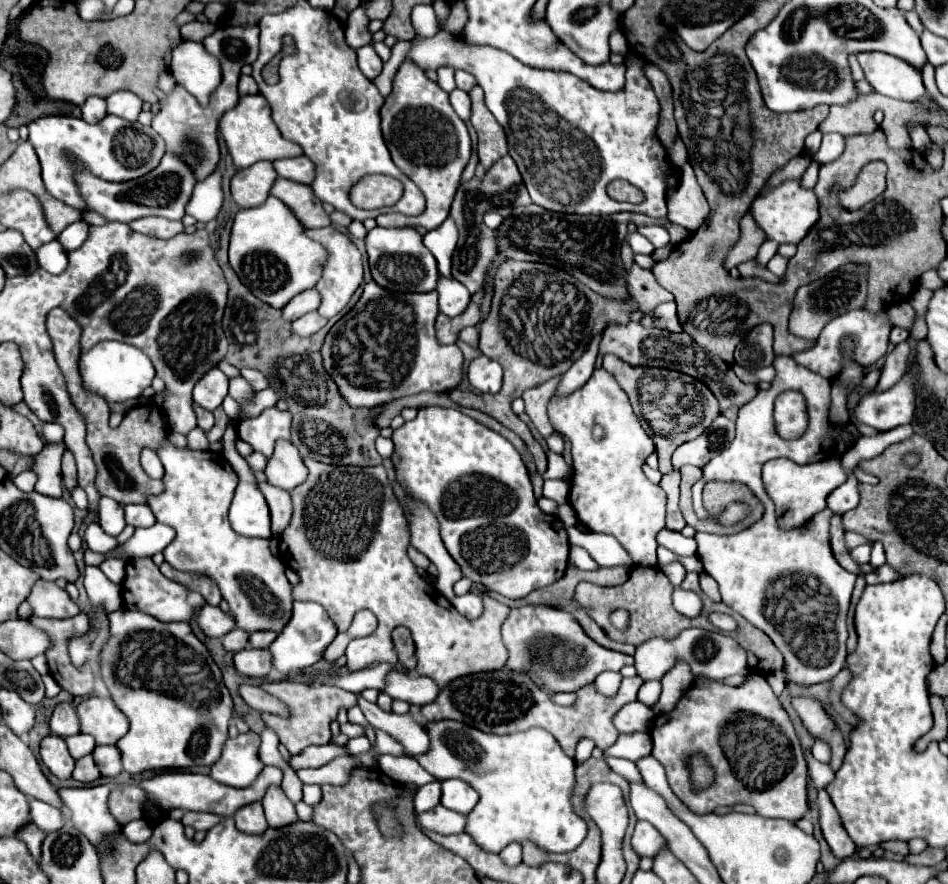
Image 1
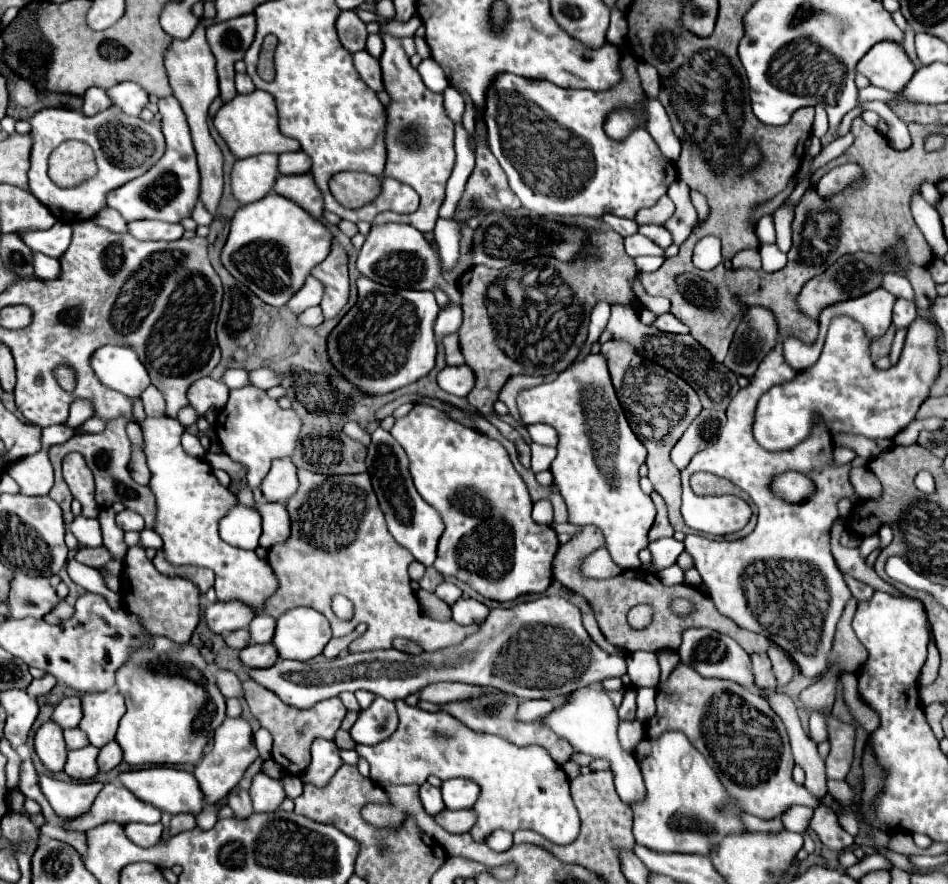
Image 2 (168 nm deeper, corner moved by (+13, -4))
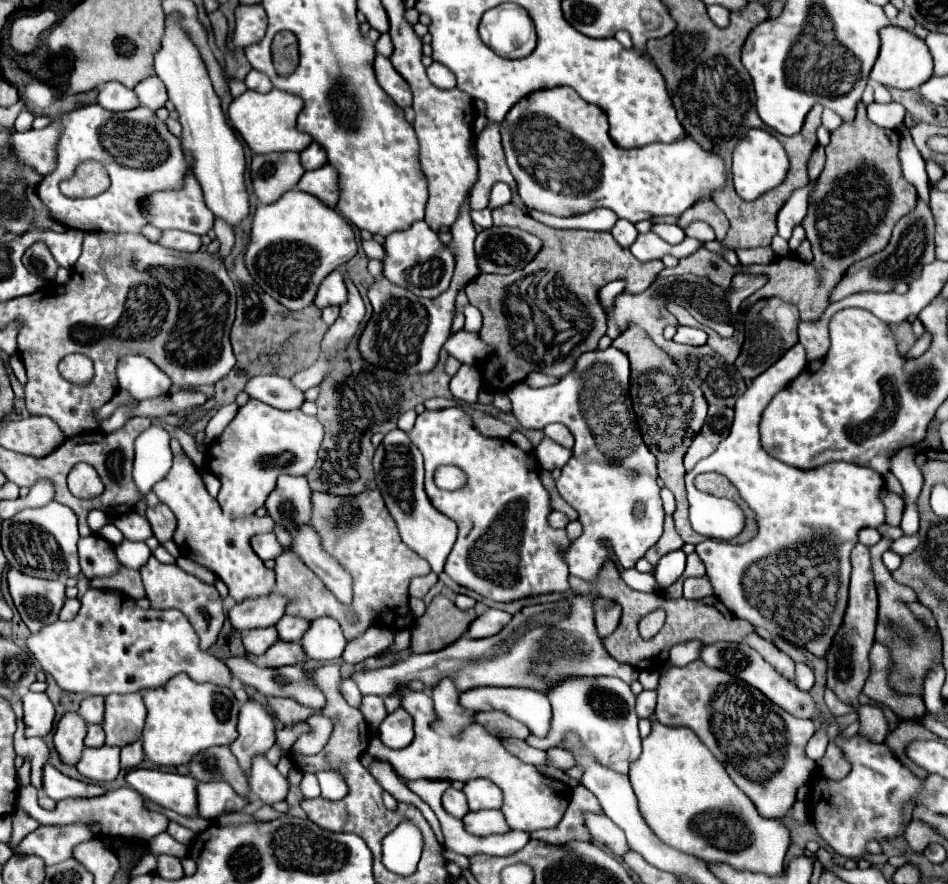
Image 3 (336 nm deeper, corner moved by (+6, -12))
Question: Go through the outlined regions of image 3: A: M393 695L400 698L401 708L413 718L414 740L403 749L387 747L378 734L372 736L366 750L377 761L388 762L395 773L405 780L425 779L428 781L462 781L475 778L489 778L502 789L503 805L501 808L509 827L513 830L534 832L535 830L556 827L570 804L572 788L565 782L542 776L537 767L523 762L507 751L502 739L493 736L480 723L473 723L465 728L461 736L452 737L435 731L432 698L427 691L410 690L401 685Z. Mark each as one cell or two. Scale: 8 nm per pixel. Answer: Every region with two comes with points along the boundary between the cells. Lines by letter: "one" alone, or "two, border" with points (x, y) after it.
A: one

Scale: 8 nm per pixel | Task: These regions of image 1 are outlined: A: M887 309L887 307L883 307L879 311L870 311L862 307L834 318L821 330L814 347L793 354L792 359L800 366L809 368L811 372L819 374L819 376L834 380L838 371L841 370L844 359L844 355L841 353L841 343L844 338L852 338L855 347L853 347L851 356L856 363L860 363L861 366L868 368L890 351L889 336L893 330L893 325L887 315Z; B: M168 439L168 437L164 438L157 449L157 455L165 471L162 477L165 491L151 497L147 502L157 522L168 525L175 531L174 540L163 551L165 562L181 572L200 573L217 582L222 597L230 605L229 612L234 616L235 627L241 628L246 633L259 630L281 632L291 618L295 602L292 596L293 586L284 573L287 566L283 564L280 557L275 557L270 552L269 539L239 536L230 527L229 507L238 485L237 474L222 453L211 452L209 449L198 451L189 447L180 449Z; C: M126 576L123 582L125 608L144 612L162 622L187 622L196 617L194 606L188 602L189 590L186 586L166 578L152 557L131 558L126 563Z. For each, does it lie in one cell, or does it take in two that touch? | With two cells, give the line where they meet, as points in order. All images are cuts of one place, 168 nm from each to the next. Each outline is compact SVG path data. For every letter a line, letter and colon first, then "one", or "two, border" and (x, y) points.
A: one
B: one
C: one

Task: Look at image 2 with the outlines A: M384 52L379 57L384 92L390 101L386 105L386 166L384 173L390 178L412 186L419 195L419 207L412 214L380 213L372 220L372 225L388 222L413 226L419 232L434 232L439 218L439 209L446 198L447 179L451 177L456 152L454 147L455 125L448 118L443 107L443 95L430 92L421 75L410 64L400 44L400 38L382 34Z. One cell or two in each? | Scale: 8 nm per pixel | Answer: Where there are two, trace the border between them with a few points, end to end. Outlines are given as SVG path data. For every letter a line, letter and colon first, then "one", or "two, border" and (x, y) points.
A: one

